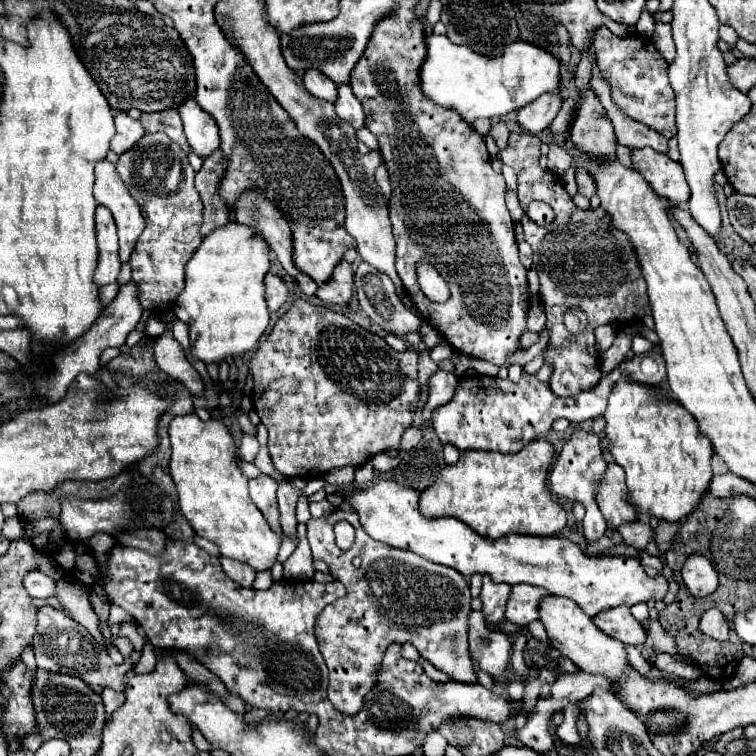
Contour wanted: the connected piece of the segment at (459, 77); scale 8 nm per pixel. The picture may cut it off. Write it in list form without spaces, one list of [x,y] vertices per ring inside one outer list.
[[[430,34],[426,46],[426,58],[420,66],[422,94],[434,104],[454,110],[468,124],[478,118],[504,116],[536,100],[540,94],[556,90],[560,84],[560,62],[548,50],[530,42],[514,42],[494,60],[472,52],[468,46],[452,44],[446,36]]]

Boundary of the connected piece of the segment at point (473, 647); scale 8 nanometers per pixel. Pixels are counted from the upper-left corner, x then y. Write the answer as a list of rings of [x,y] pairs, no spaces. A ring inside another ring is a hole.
[[[482,612],[470,614],[470,658],[490,676],[500,676],[510,662],[512,642],[504,632],[488,630]]]

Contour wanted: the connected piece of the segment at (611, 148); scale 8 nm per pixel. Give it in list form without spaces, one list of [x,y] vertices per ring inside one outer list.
[[[590,88],[580,92],[580,106],[570,128],[570,140],[588,156],[614,158],[616,154],[612,122]]]

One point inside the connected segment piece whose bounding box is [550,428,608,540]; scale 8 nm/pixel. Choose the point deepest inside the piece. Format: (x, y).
(580, 467)

